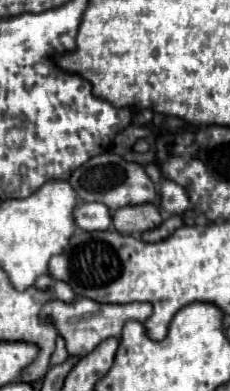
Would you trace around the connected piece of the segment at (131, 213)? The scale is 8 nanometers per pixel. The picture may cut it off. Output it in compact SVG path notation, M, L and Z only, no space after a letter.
M155 203L121 207L113 213L113 227L119 233L127 233L127 235L155 229L159 227L159 223L163 223L163 217L161 217L161 209Z

